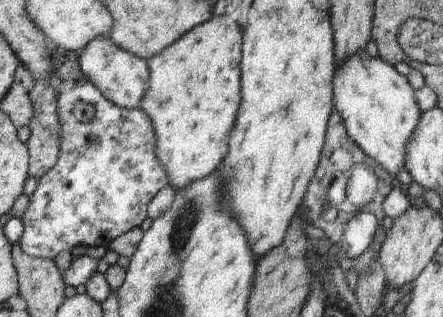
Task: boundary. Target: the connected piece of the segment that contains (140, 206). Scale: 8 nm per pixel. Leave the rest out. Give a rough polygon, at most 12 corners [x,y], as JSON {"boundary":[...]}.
{"boundary":[[65,81],[26,255],[107,249],[169,185],[143,109]]}

